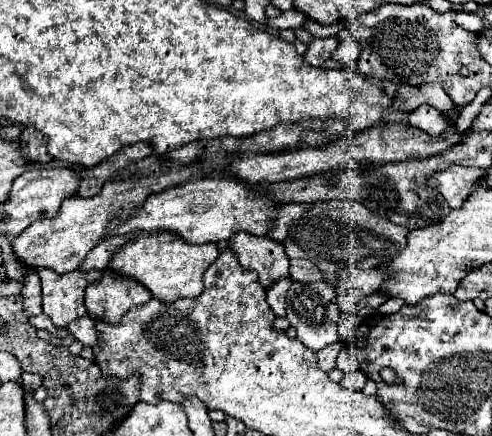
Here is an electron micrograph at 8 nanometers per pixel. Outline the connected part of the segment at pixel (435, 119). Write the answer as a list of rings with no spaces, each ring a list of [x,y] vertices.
[[[422,105],[422,107],[414,109],[414,111],[408,115],[408,123],[410,123],[412,127],[418,127],[418,129],[426,131],[426,133],[432,135],[432,137],[440,137],[442,131],[450,125],[450,123],[442,117],[442,113],[440,113],[438,109],[434,109],[434,107],[430,107],[430,105]]]

